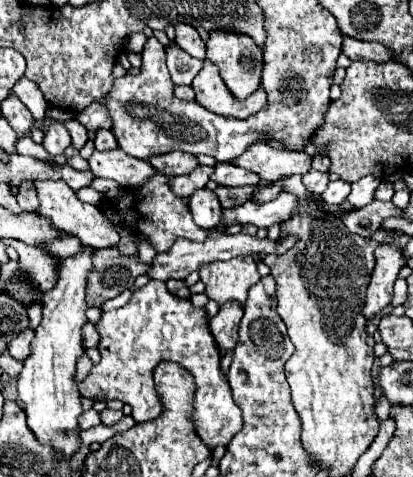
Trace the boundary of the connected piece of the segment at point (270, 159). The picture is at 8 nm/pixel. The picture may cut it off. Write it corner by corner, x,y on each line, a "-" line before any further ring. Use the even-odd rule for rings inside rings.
263,142
253,144
247,152
243,152
239,158
233,160
235,166
253,170
259,174
261,180
275,182
285,176
299,174
311,170
311,156
307,152
287,152
287,150
275,150

